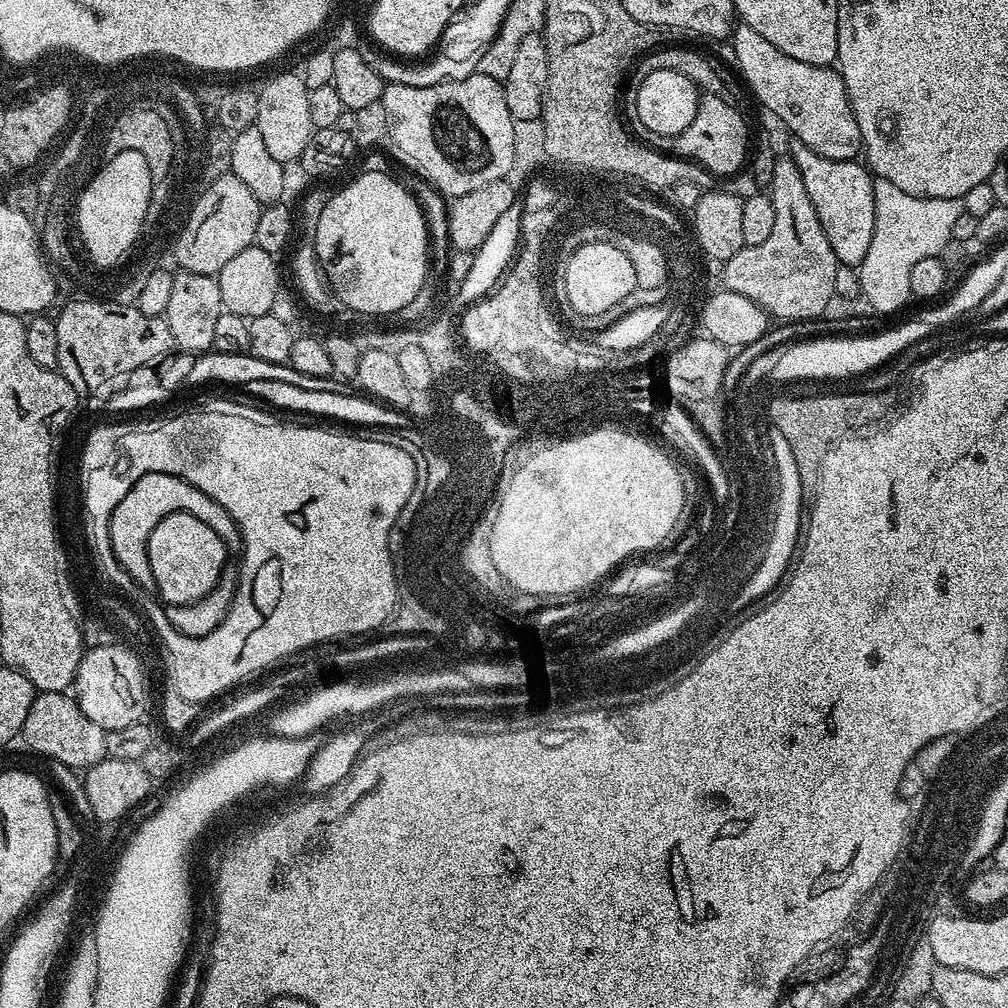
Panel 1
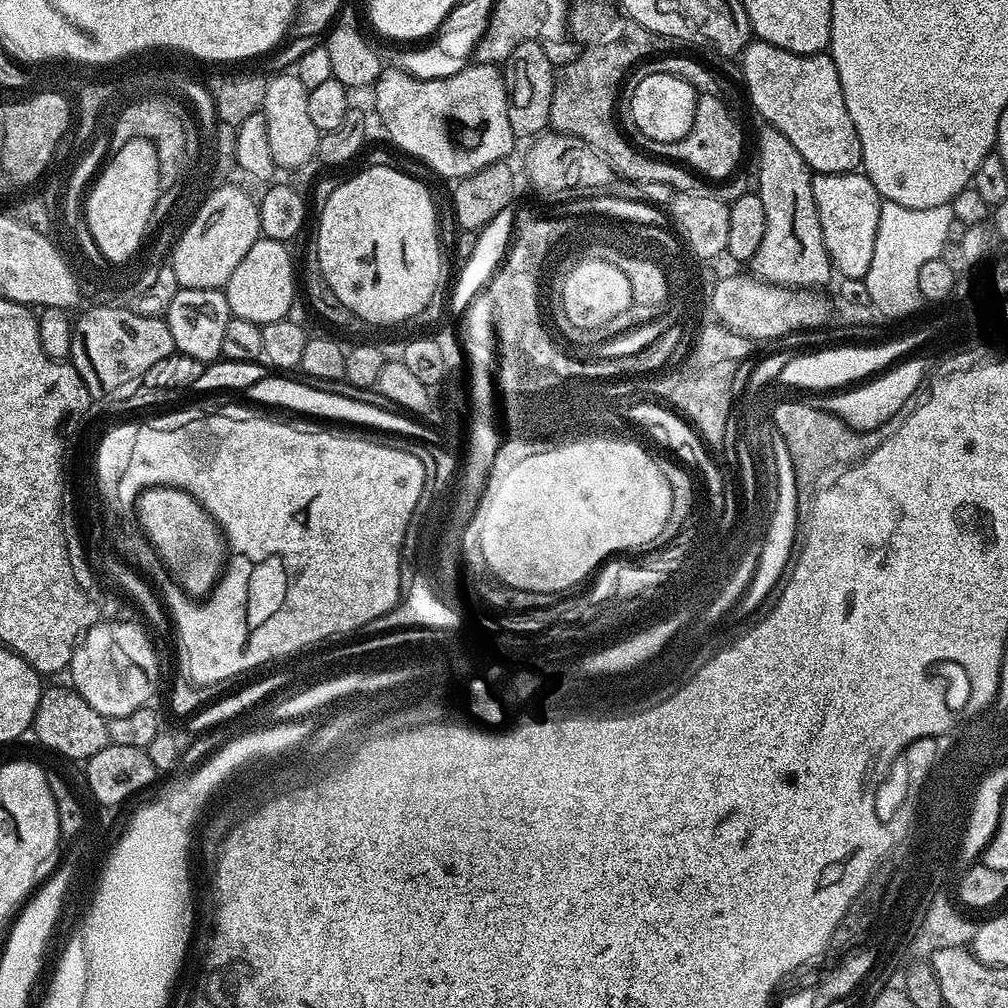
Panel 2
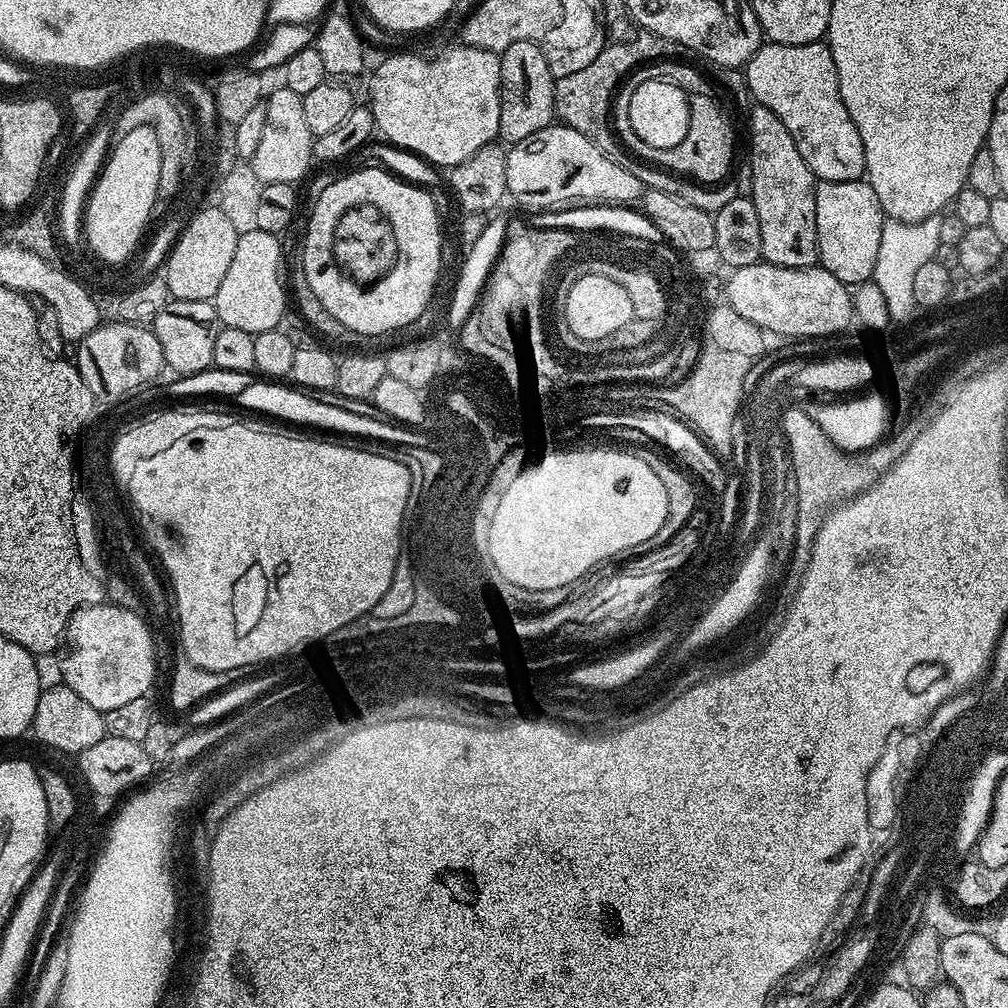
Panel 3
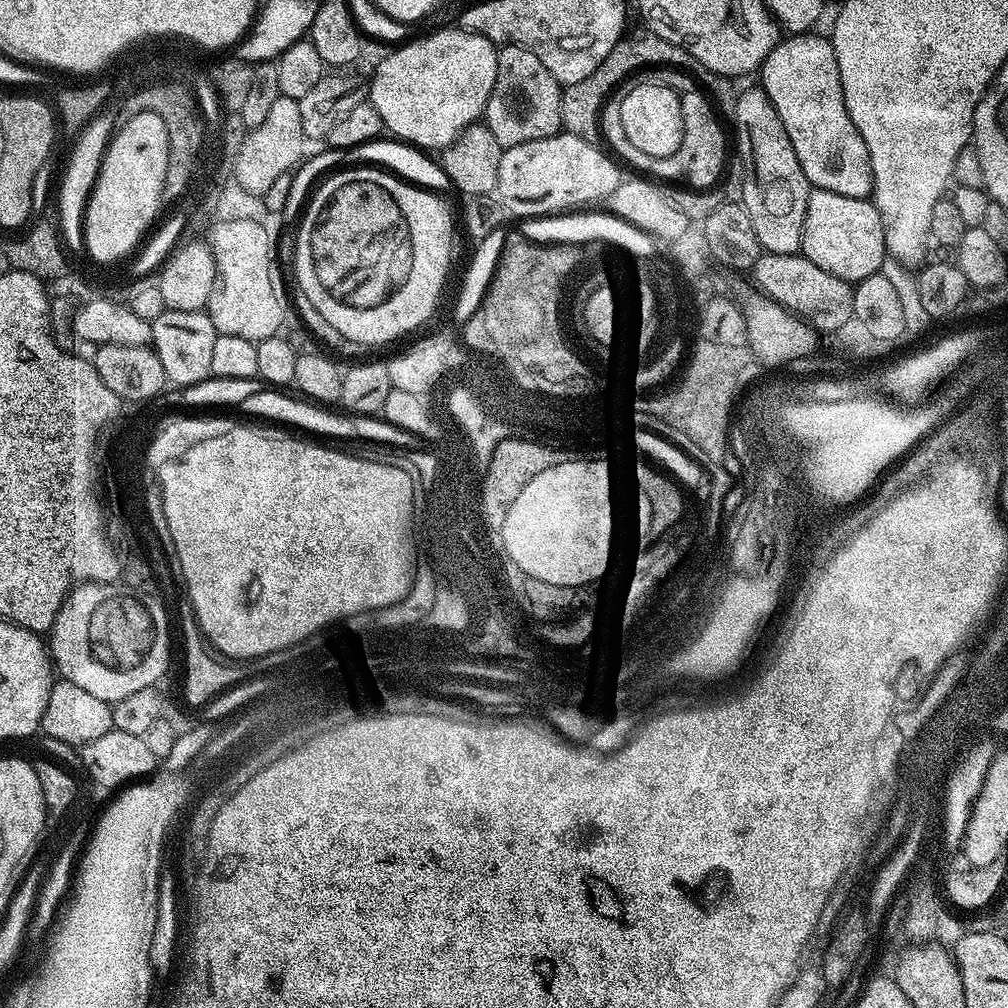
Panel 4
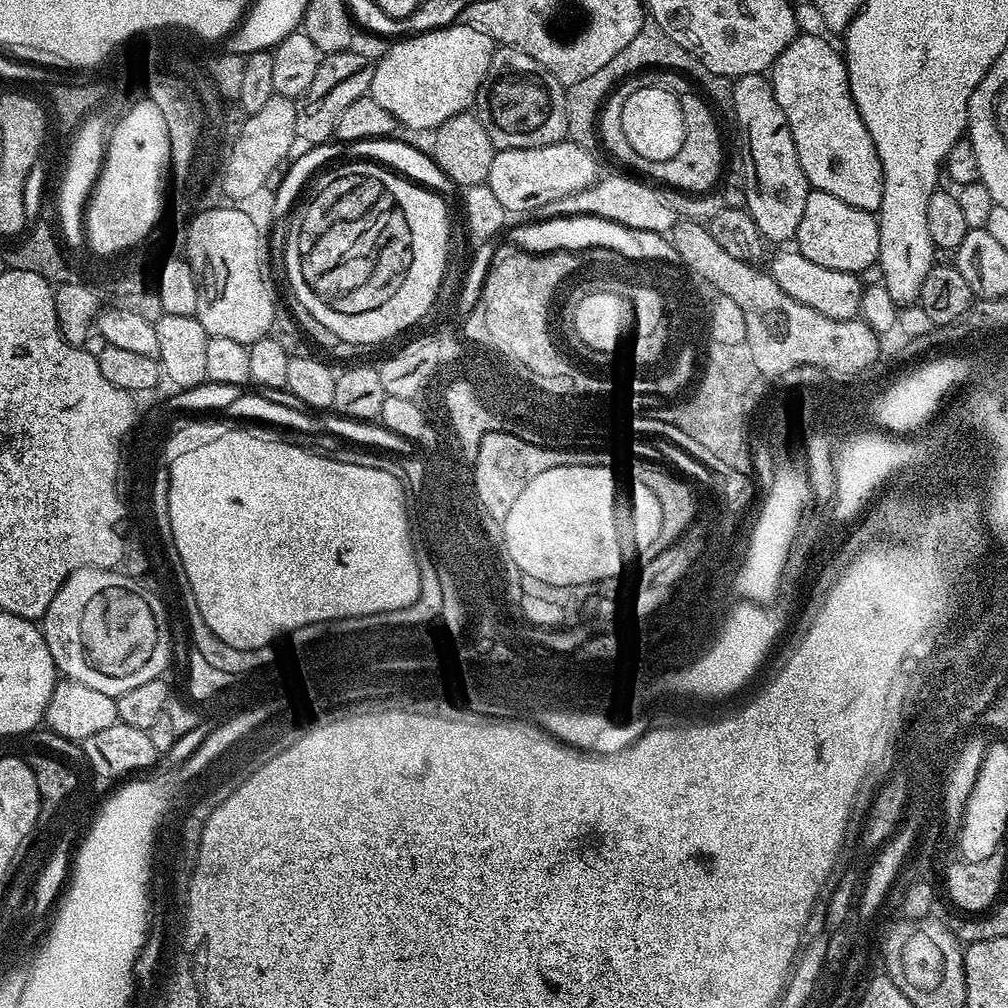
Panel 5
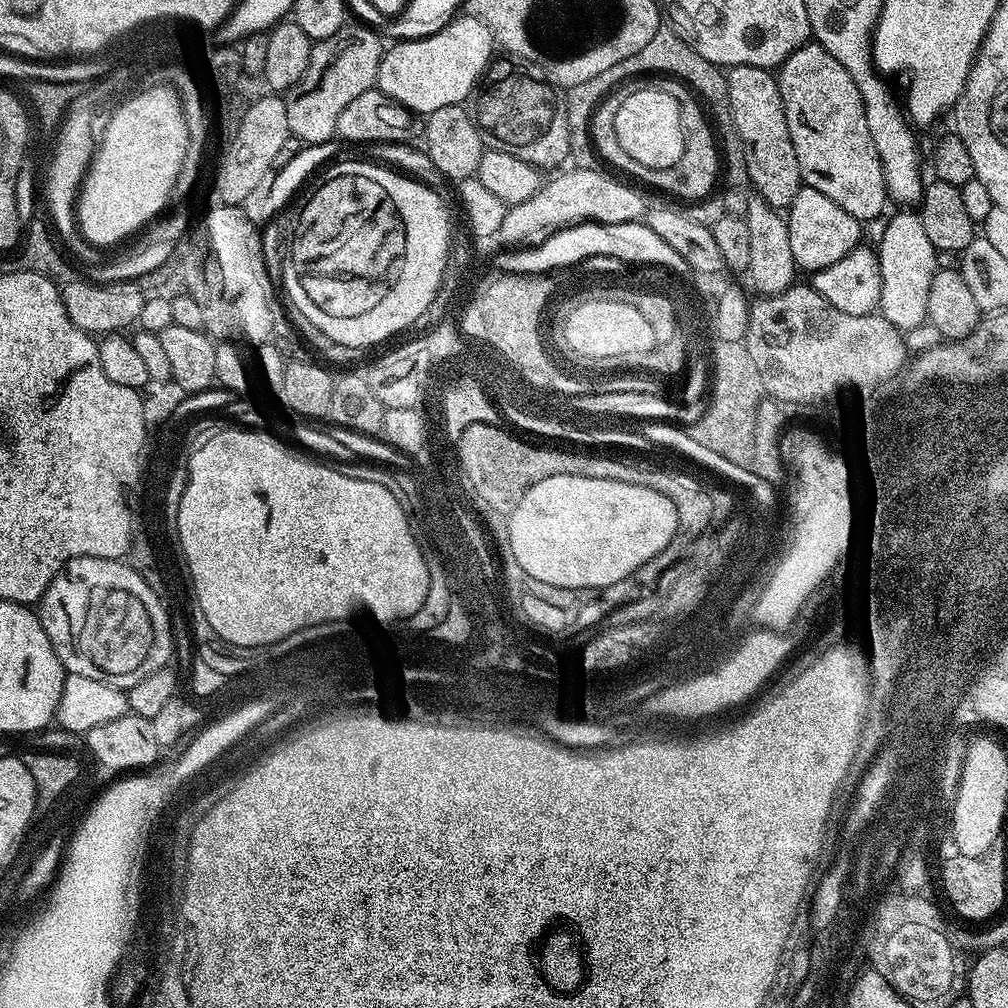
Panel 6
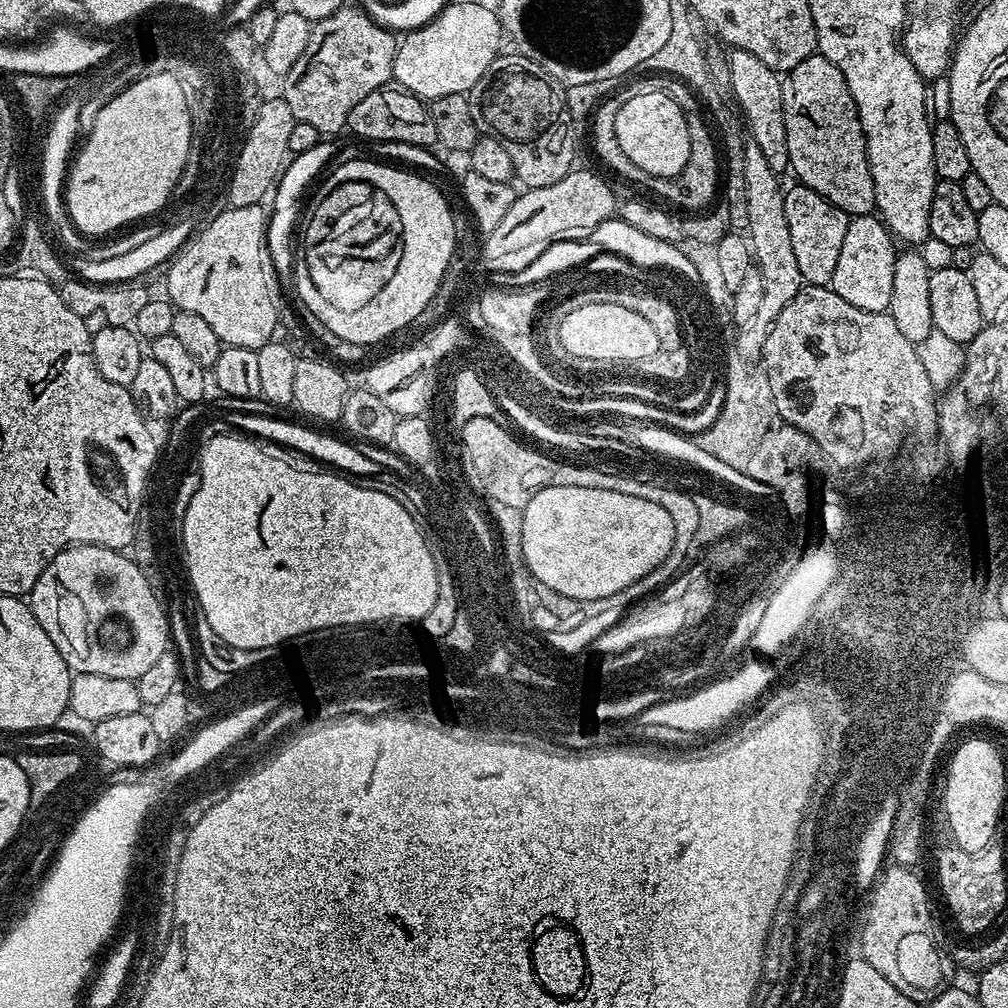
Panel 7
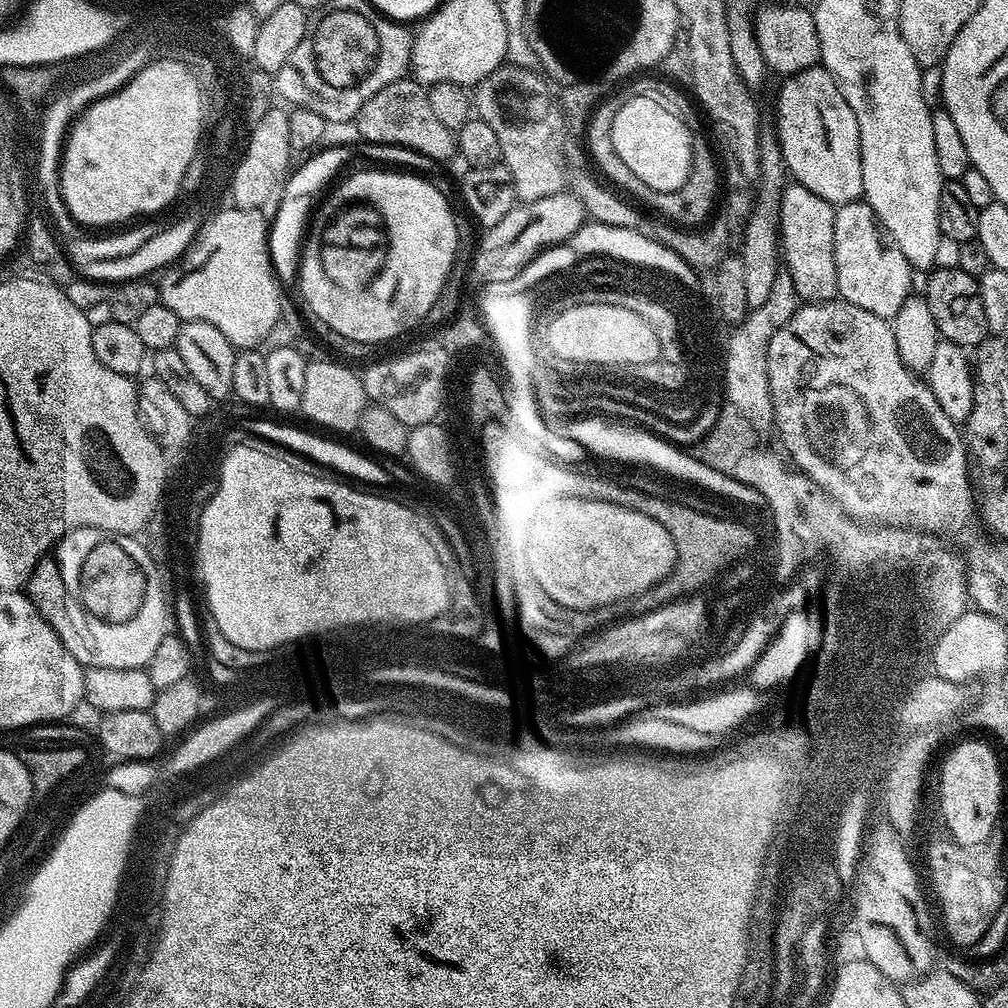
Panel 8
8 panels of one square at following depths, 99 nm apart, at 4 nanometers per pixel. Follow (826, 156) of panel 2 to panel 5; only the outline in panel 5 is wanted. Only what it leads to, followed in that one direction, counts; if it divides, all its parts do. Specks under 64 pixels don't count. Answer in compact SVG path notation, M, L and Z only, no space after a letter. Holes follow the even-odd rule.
M797 35L772 65L770 79L774 98L778 98L778 106L782 114L786 114L786 122L790 122L790 134L794 134L798 162L802 162L802 170L809 185L817 192L842 198L842 202L849 206L858 206L858 210L879 213L884 189L882 162L870 138L870 130L866 130L866 122L862 122L862 114L858 114L858 106L848 85L848 67L844 65L843 55L838 51L837 45L835 48L830 41L823 40L820 36Z

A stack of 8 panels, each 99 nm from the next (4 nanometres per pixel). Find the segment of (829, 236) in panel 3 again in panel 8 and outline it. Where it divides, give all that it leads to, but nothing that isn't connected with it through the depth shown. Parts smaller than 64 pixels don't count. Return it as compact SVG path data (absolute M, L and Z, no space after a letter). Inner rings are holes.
M788 182L780 194L780 247L782 262L794 282L794 290L804 302L823 302L837 299L838 274L835 272L834 224L837 209L826 198L818 198L814 190Z

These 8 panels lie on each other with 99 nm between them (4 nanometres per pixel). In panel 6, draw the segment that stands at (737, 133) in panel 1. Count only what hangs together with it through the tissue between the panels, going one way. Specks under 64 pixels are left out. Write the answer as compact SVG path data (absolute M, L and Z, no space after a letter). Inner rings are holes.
M607 95L596 107L590 129L590 144L594 152L596 148L597 154L606 163L613 164L617 168L617 170L615 169L617 173L625 172L625 174L620 174L625 177L633 176L633 178L628 178L633 181L641 180L642 183L649 184L650 187L657 188L660 192L669 192L670 195L677 196L680 200L699 202L713 195L712 187L715 186L716 179L719 181L722 176L722 155L713 125L710 123L701 101L695 95L682 105L684 149L682 150L682 158L678 158L678 162L672 168L642 166L642 162L634 162L634 158L630 158L630 154L626 154L626 150L622 150L622 142L618 142L618 134L612 136L612 112L618 112L618 106L622 106L620 96L616 96L616 100L611 100Z

